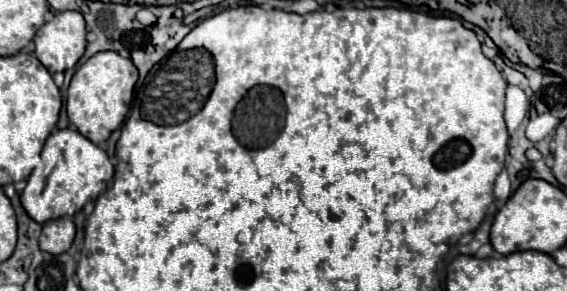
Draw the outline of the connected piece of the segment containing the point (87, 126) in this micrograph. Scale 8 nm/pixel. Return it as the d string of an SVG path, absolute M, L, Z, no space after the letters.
M112 50L94 54L74 72L72 82L68 86L66 110L70 124L76 126L76 130L82 132L82 136L92 140L94 144L108 140L108 136L124 122L130 110L130 100L136 80L138 80L138 70L130 58L124 58Z

